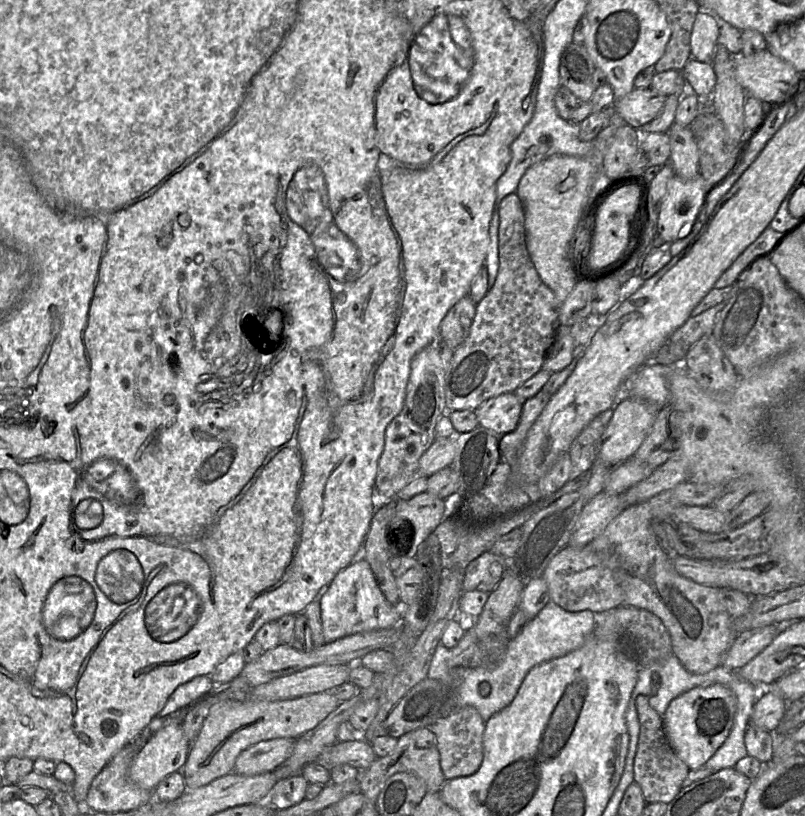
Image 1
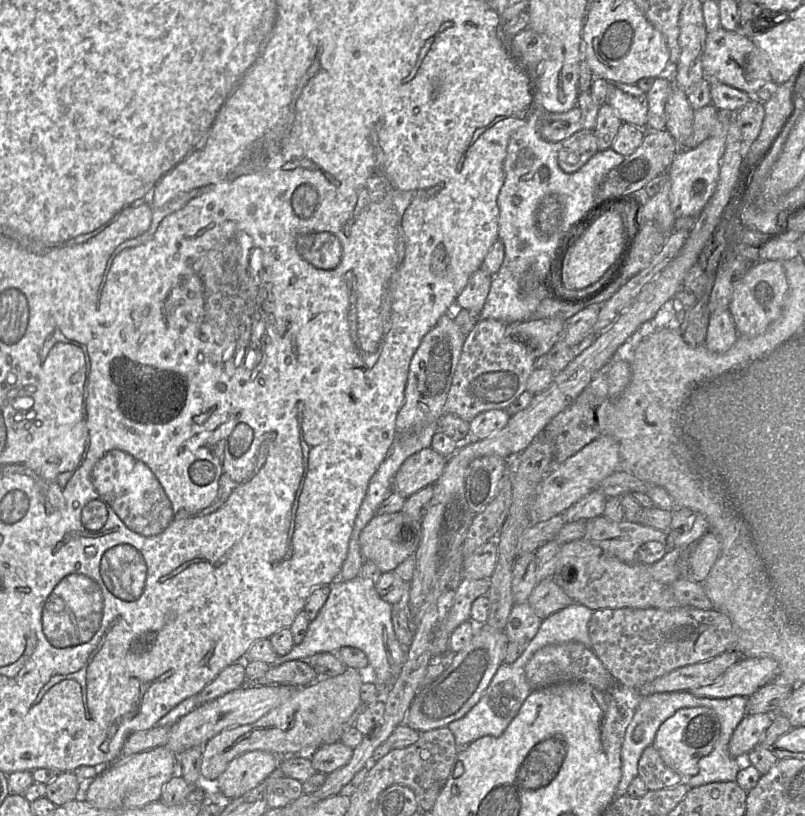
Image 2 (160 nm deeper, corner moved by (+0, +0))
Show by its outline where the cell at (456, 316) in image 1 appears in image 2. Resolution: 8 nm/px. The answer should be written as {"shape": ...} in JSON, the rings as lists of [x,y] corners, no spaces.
{"shape":[[[480,267],[458,295],[454,308],[465,309],[479,316],[488,296],[492,278],[493,276]]]}

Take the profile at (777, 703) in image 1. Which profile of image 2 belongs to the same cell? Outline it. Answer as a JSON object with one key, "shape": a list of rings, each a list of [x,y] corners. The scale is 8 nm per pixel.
{"shape":[[[762,713],[746,715],[735,729],[729,742],[729,752],[732,757],[744,758],[756,747],[769,726],[775,714]]]}

